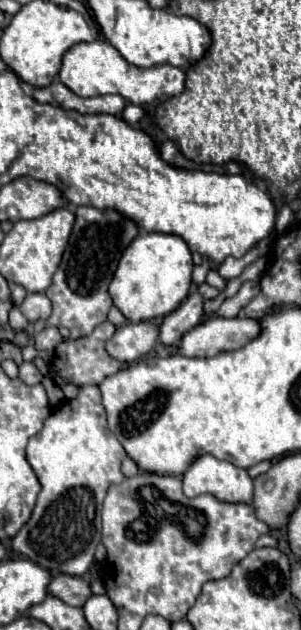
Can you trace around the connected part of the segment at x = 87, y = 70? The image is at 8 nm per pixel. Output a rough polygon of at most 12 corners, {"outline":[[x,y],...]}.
{"outline":[[106,40],[64,54],[58,78],[74,94],[120,94],[142,106],[180,94],[170,64],[138,68]]}

